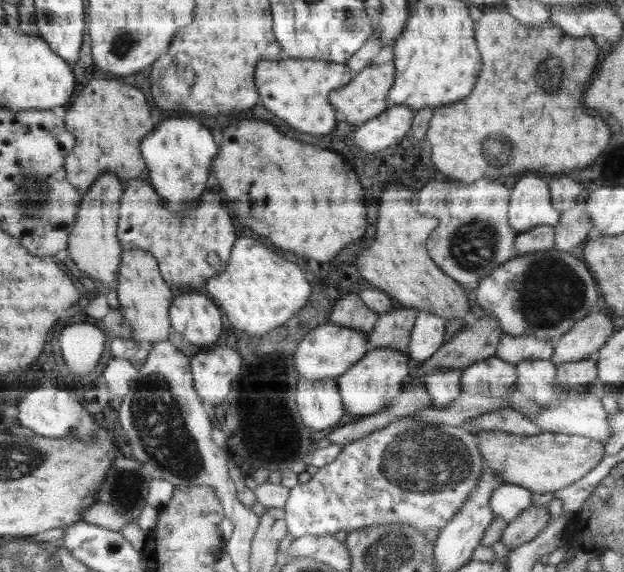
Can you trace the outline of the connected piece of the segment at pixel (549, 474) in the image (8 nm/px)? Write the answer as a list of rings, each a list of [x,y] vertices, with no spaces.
[[[481,430],[479,437],[480,454],[484,466],[493,469],[493,473],[500,475],[503,483],[519,485],[529,489],[534,494],[547,494],[564,489],[567,485],[575,483],[587,475],[605,455],[605,444],[595,441],[591,437],[567,435],[563,433],[542,432],[533,436],[522,436],[503,430]]]

